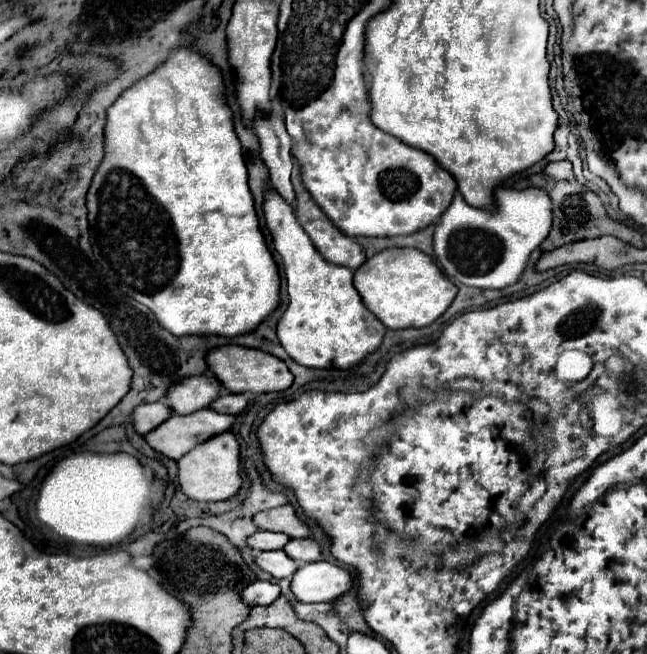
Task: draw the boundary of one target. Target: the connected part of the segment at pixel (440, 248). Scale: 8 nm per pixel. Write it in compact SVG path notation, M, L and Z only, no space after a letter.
M498 187L496 209L482 211L470 207L460 193L440 217L434 233L434 253L450 279L478 289L504 289L514 285L530 259L530 253L546 239L552 227L552 203L546 191L534 187L514 191Z

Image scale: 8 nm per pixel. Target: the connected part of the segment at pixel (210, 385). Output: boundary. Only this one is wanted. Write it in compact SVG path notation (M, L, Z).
M198 375L194 379L184 379L166 395L168 405L178 415L190 415L194 411L210 407L210 403L220 395L222 383L210 375Z

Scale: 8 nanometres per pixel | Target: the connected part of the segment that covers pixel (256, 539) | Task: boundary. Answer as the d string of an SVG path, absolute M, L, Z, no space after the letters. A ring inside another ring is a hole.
M256 531L250 535L248 543L256 551L268 551L268 549L282 549L290 541L288 535L284 533L272 533L272 531Z

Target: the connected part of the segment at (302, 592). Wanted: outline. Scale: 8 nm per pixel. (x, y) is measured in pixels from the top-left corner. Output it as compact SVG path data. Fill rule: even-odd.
M328 561L302 565L292 577L292 591L300 603L328 603L352 589L352 575Z

